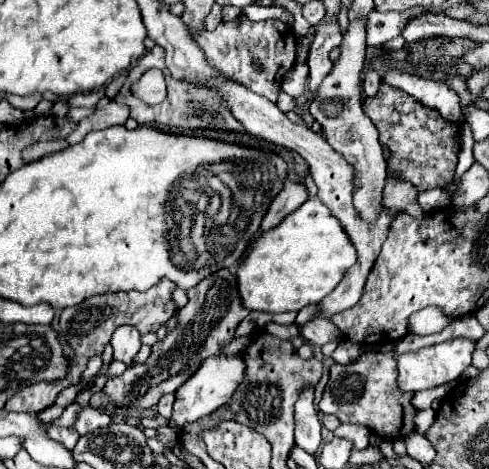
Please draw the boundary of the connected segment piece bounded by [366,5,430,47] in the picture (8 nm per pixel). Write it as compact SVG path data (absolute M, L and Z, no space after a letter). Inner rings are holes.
M412 7L408 11L388 11L388 13L380 13L380 11L372 11L368 13L368 35L366 35L366 43L372 47L380 47L382 43L402 35L408 19L414 19L416 15L424 15L430 13L428 7Z

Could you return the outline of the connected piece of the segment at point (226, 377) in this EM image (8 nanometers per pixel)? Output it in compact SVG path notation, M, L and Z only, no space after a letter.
M216 355L216 357L208 357L200 369L176 391L176 401L172 407L172 417L170 417L170 427L174 431L178 431L184 423L192 423L200 417L206 417L210 413L214 413L216 409L220 409L222 405L228 403L228 399L234 395L234 391L238 389L238 385L244 381L244 361L238 355Z

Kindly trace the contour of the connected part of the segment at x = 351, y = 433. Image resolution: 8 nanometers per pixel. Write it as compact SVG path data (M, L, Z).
M340 425L334 435L338 437L346 437L354 443L354 449L364 449L368 447L368 437L370 437L370 429L362 427L362 425Z

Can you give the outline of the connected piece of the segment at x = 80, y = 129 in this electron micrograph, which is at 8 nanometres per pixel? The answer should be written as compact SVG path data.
M110 101L108 105L98 107L98 109L94 111L94 115L82 119L82 121L78 123L78 127L66 137L66 141L68 141L70 145L80 143L90 131L98 131L98 129L112 127L112 125L124 125L128 117L130 117L128 107L124 107L124 105L116 103L116 101Z

